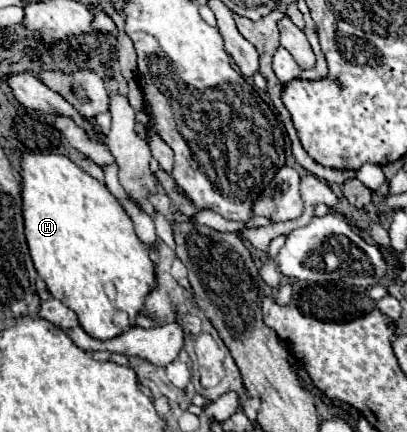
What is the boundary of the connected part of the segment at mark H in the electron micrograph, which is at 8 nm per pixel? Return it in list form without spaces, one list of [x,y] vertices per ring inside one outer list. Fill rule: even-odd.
[[[24,153],[22,203],[28,249],[52,297],[68,305],[94,339],[108,341],[132,327],[154,289],[154,263],[108,187],[64,155]],[[116,313],[128,315],[126,327],[116,323]]]

